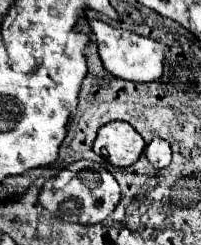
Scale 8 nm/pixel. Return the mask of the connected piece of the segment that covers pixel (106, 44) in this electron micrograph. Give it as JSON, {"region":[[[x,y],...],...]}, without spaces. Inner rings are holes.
{"region":[[[91,19],[89,25],[97,37],[99,57],[111,75],[115,75],[119,79],[127,79],[127,81],[155,81],[163,75],[163,61],[165,61],[165,55],[169,51],[167,45],[157,43],[149,37],[141,37],[133,31],[115,29],[99,19]]]}

